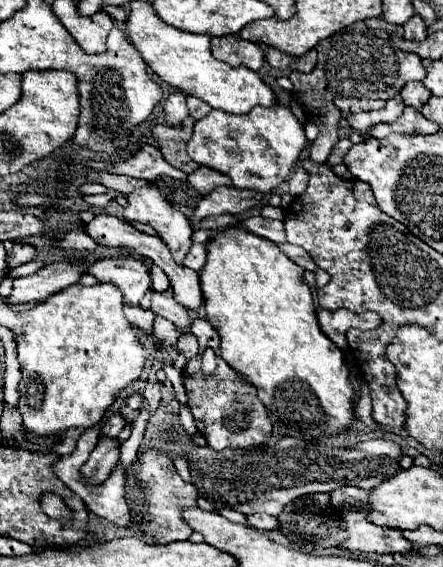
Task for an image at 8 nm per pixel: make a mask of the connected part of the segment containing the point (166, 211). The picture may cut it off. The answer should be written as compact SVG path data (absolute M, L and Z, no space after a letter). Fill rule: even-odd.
M159 184L149 186L149 188L143 188L143 190L135 190L133 194L127 196L129 206L125 208L123 216L125 216L127 222L143 222L143 224L153 226L153 228L157 230L159 238L161 238L161 240L167 244L167 248L173 252L173 260L175 260L177 264L183 264L183 258L187 256L187 250L189 250L191 244L193 244L193 240L191 240L193 228L191 228L189 220L171 204L171 198L167 196L167 192L169 192L169 188L159 186Z

